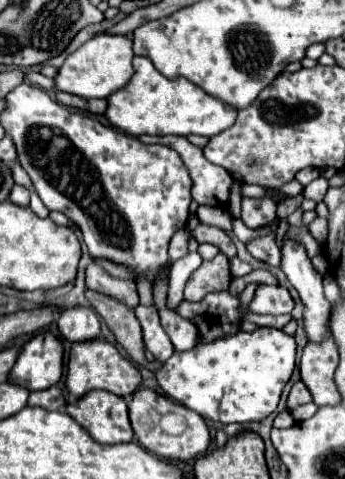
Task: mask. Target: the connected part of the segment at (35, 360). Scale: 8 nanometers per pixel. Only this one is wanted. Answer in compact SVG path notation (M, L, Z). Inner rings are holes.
M41 333L21 349L7 381L27 387L27 391L43 391L57 385L61 375L63 345L55 335Z

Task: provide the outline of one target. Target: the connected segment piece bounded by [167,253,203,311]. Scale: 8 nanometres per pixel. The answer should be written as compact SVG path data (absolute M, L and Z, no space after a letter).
M187 253L185 257L181 257L179 261L175 261L171 265L169 271L169 297L167 297L167 307L169 309L177 309L183 301L183 289L185 283L189 279L189 275L203 263L203 259L199 257L199 253Z

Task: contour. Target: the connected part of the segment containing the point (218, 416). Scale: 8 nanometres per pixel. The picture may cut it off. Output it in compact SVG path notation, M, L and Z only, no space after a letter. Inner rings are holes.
M259 327L251 333L231 333L189 351L173 353L157 371L159 387L177 403L219 423L261 421L275 411L285 383L295 369L295 339L281 329Z

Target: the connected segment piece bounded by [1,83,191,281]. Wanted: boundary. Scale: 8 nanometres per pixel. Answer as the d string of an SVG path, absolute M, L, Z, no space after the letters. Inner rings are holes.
M27 83L9 91L5 103L9 103L9 107L5 107L5 115L1 115L1 125L13 139L17 159L29 173L35 191L47 209L65 213L81 229L91 257L105 257L129 265L139 277L147 275L155 281L159 269L169 263L169 239L177 229L185 227L189 219L191 179L181 157L169 147L145 145L135 137L99 123L91 115L67 111L63 105L51 101L43 89Z

